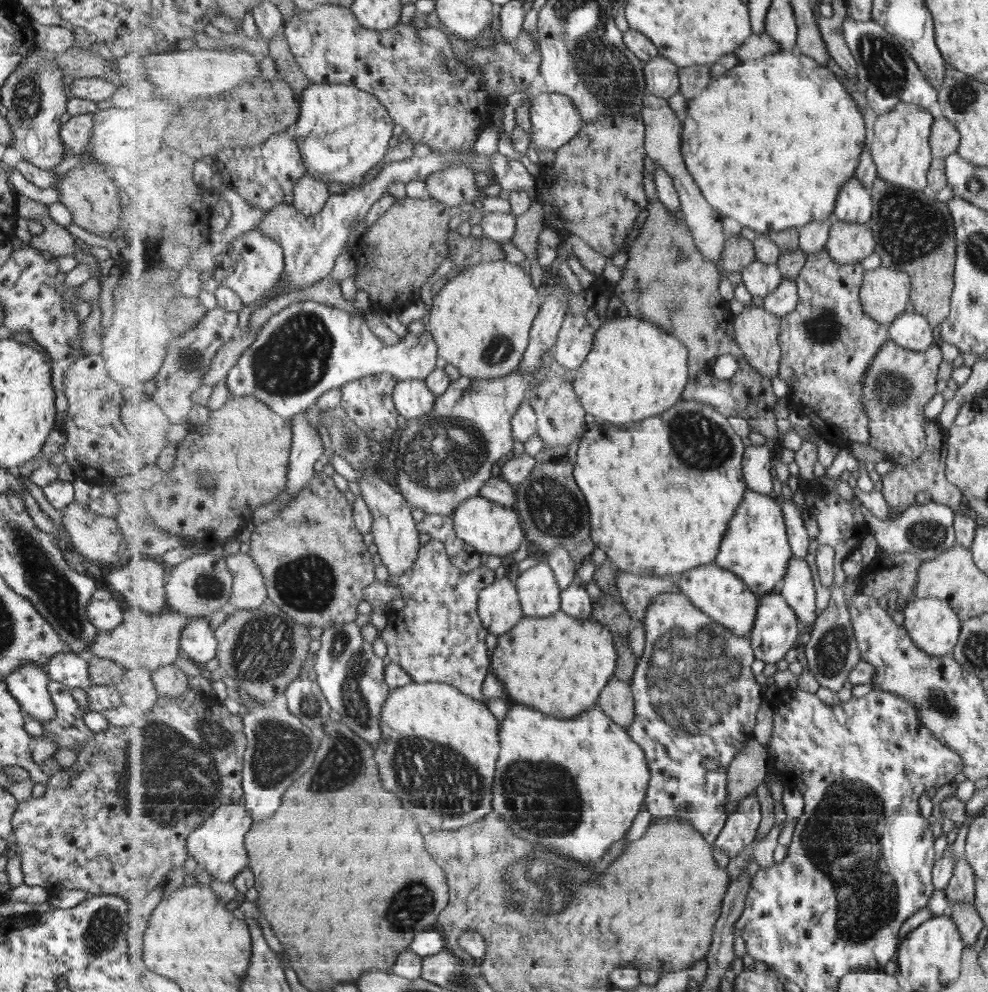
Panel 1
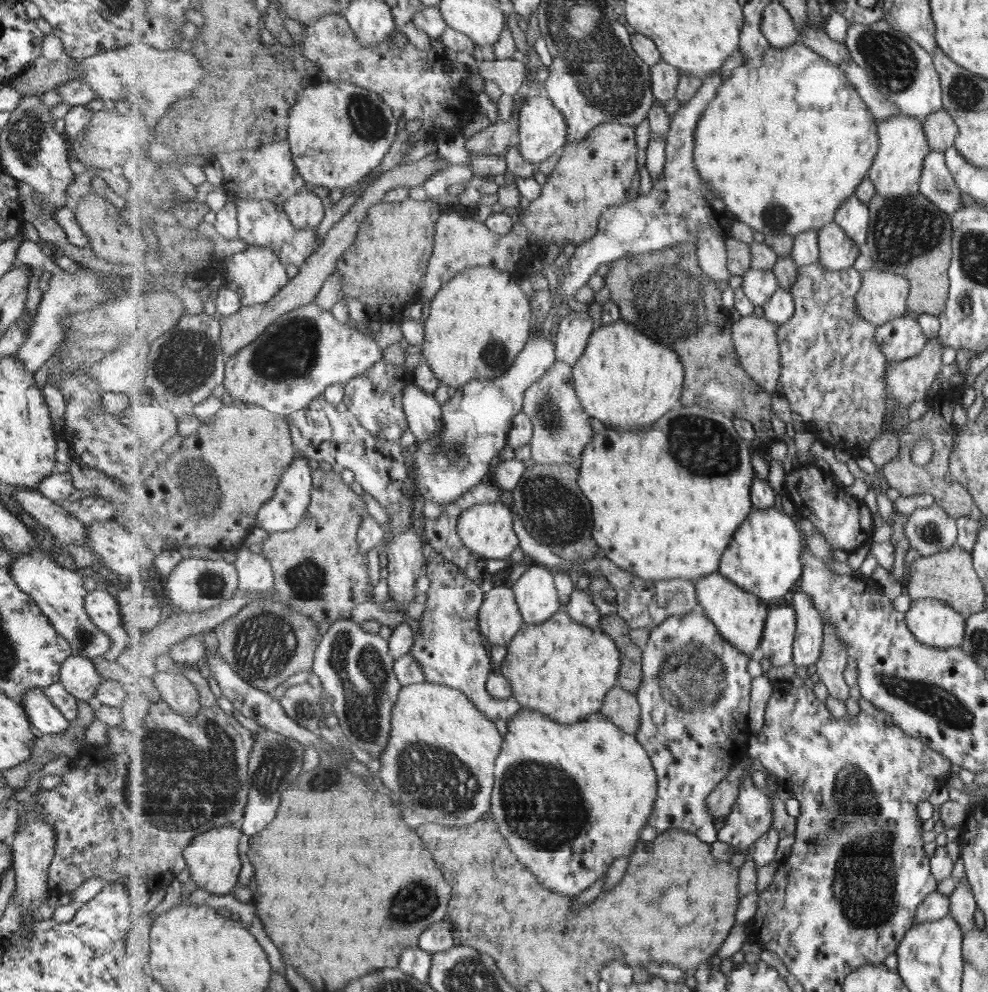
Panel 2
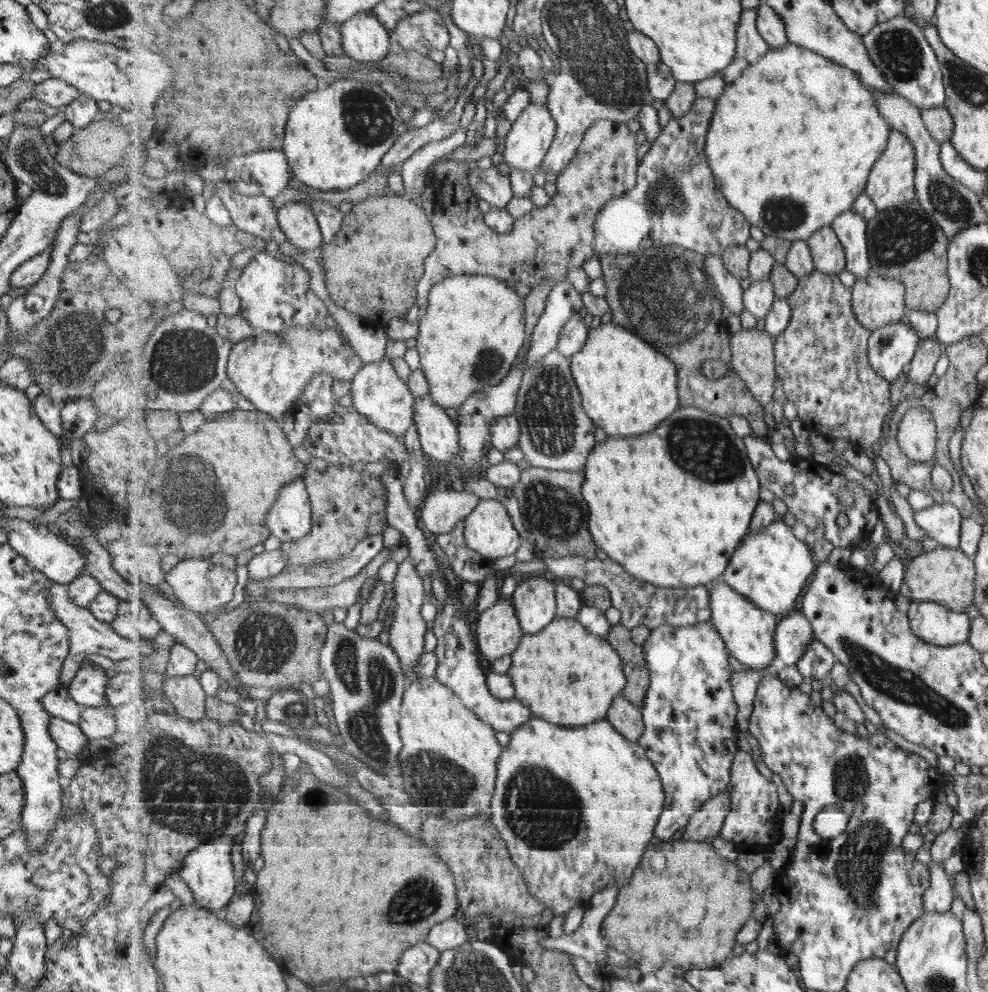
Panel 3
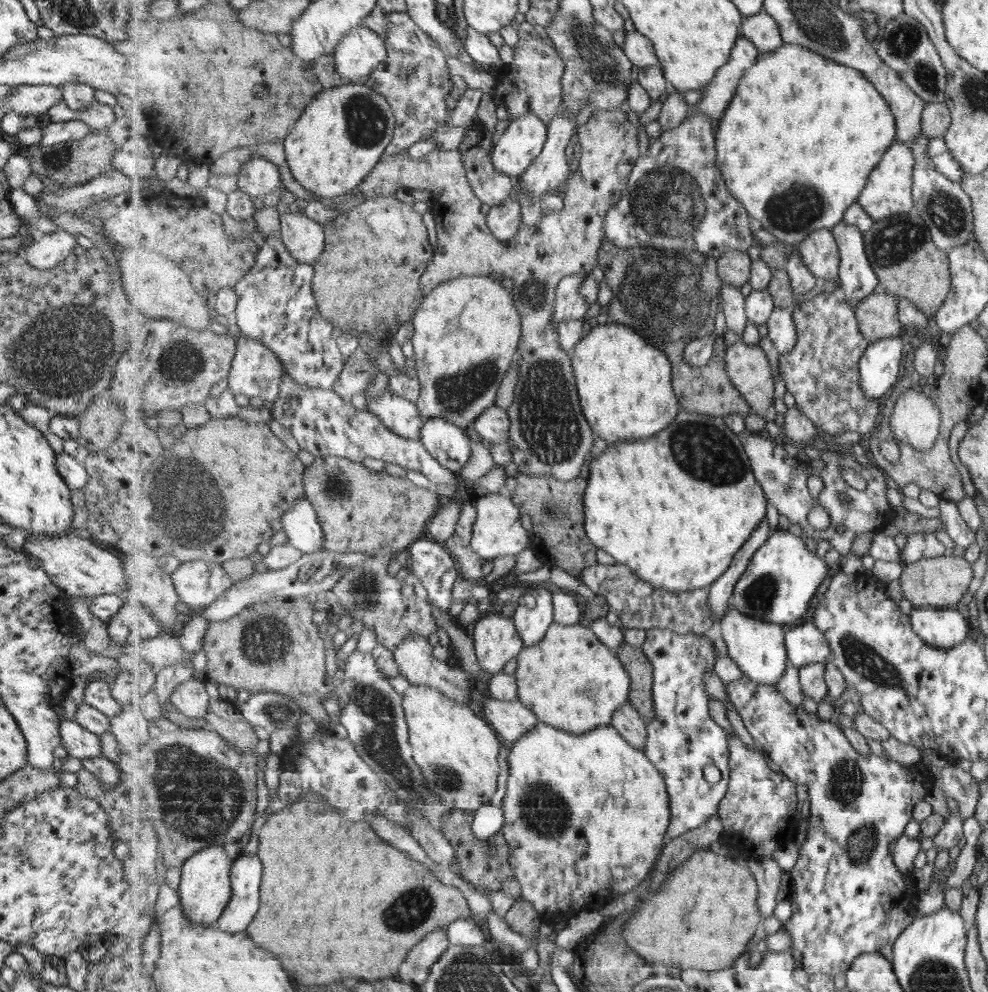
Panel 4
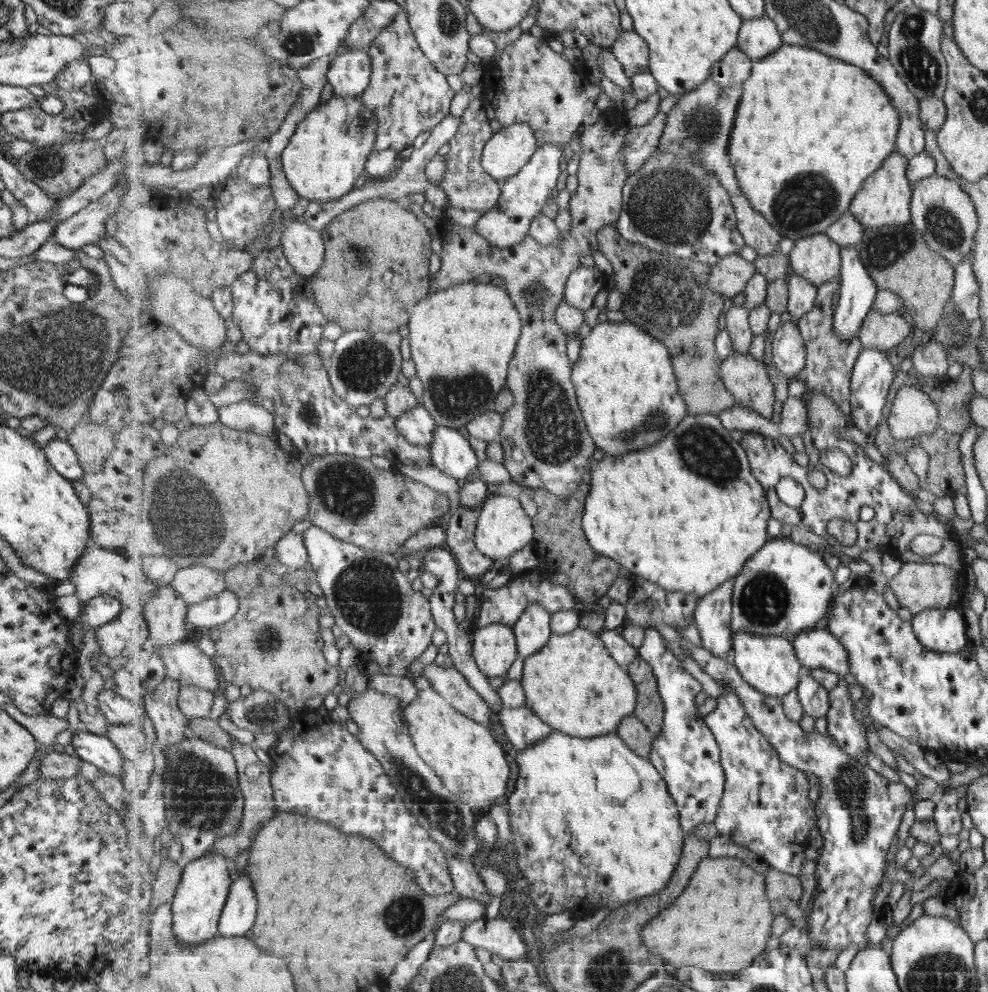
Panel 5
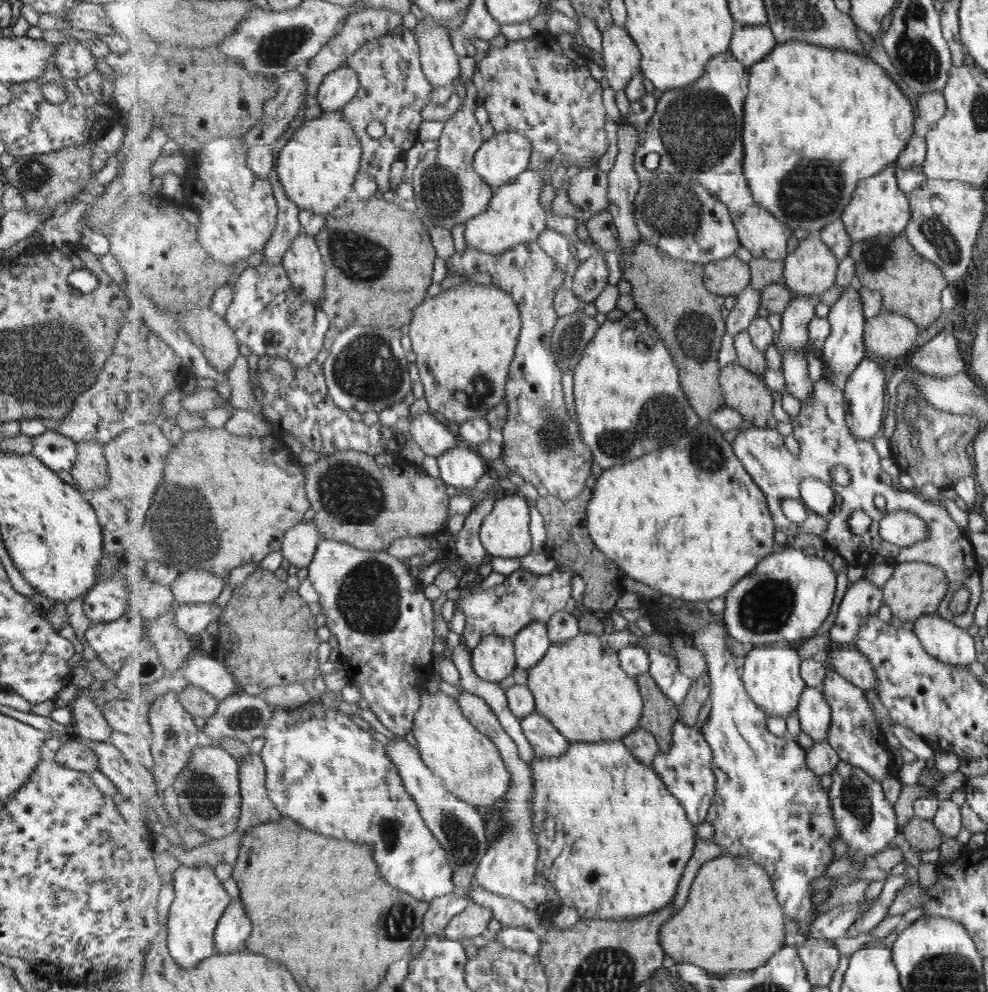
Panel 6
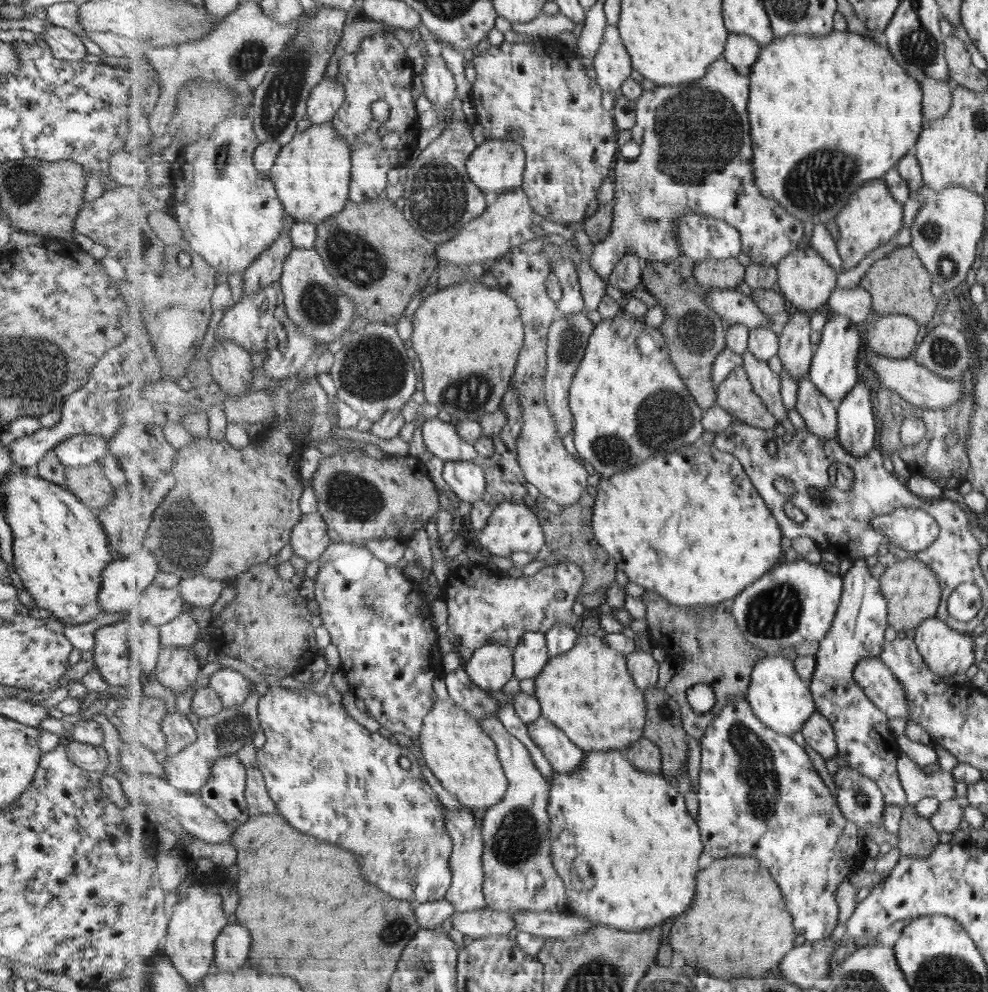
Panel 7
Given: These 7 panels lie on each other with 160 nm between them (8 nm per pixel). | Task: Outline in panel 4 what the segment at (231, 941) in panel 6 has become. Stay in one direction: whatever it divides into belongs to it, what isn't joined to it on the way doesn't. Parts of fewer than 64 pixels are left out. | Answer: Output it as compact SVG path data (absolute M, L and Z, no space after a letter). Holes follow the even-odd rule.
M241 854L234 859L232 899L217 924L225 932L239 933L249 928L259 912L259 886L263 864L257 856Z

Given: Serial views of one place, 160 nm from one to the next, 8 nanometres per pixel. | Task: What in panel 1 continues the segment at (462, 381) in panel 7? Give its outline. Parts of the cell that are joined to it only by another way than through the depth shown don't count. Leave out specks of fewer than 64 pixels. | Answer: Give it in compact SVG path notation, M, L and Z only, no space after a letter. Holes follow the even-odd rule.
M499 259L476 263L458 274L452 274L435 290L428 328L439 345L441 362L453 365L470 379L492 379L515 371L530 346L530 332L544 304L544 292L533 286L533 277L518 263Z

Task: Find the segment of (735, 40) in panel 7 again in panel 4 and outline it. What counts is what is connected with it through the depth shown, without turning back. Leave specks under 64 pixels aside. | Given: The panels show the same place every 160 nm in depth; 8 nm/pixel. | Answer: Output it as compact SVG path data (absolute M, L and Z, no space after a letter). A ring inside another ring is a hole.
M766 11L746 17L741 34L751 40L761 54L777 51L785 45L778 23Z

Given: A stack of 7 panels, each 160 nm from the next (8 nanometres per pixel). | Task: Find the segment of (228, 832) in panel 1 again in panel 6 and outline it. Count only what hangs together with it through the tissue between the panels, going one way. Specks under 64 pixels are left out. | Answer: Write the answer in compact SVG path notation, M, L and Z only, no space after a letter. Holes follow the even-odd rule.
M196 864L194 867L189 865L181 865L175 869L174 889L176 897L170 908L168 922L168 947L170 953L174 956L174 960L186 970L195 970L203 961L217 952L215 933L219 924L219 919L226 912L226 908L230 906L231 896L227 894L223 881L215 876L214 865Z

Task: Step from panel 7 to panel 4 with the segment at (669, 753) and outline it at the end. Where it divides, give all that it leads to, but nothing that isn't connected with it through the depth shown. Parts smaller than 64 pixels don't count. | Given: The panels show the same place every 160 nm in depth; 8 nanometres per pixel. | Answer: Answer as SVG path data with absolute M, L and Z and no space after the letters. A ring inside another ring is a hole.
M623 643L618 648L617 655L630 673L630 701L649 724L655 720L654 666L642 645Z

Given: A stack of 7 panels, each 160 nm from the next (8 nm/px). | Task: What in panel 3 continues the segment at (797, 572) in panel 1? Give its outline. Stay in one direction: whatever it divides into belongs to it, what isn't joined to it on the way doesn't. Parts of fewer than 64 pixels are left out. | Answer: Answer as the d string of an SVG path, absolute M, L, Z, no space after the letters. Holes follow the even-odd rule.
M815 636L814 642L807 647L806 654L797 665L804 678L815 686L815 680L827 677L836 662L833 651Z

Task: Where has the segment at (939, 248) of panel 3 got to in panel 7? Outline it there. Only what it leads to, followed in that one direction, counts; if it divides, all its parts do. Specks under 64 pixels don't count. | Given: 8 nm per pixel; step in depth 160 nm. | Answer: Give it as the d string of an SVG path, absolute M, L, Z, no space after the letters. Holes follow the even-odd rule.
M911 244L897 247L886 257L877 259L864 274L859 286L872 294L876 316L907 315L926 325L937 314L937 299L933 296L933 276Z

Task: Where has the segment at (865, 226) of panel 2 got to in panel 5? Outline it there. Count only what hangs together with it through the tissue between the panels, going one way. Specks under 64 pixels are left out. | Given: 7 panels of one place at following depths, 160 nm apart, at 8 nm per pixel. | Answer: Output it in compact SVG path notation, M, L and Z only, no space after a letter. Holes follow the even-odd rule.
M848 246L841 248L842 251L842 271L840 274L841 288L840 298L835 308L834 327L840 339L850 341L855 337L860 337L860 330L863 321L873 310L878 287L875 280L871 278L871 273L867 270L867 265L863 262L859 252L859 246Z

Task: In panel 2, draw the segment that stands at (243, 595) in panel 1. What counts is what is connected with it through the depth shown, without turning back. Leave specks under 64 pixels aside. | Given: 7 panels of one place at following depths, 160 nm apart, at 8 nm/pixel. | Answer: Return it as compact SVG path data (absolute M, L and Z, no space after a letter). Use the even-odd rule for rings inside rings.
M241 548L235 566L239 573L239 592L267 592L274 586L274 568L264 555Z

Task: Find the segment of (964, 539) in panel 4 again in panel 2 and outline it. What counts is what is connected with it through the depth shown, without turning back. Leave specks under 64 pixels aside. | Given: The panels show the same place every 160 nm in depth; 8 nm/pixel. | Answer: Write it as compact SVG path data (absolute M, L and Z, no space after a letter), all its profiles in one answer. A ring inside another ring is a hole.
M943 504L919 508L919 512L908 516L904 534L910 549L919 551L922 557L932 556L957 546L958 520L946 512Z

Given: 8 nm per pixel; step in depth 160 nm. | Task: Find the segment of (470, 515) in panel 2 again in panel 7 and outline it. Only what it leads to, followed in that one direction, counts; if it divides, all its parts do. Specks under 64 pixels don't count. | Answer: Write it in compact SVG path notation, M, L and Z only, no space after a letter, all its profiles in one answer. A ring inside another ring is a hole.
M532 503L501 504L490 516L487 527L473 539L473 546L486 549L490 555L498 557L510 557L514 552L524 552L529 555L537 555L543 550L546 543L546 532L542 522L539 521L539 511Z

